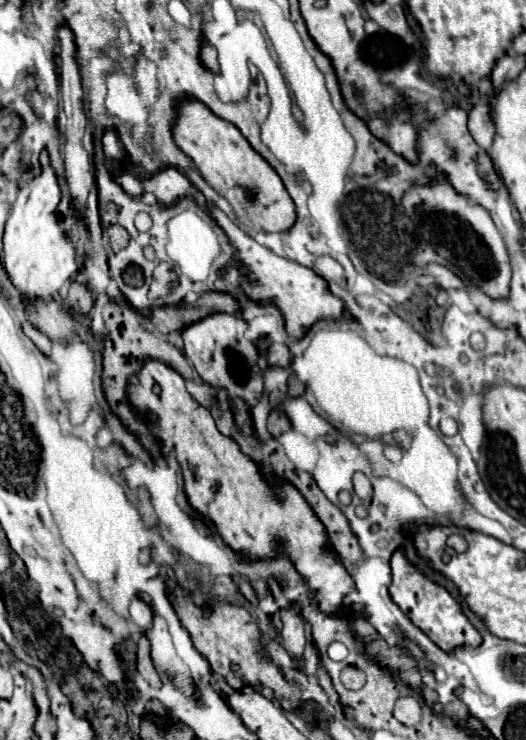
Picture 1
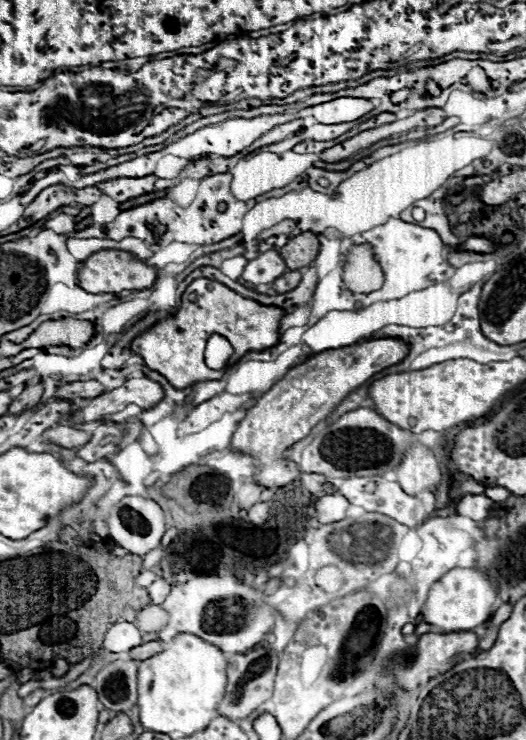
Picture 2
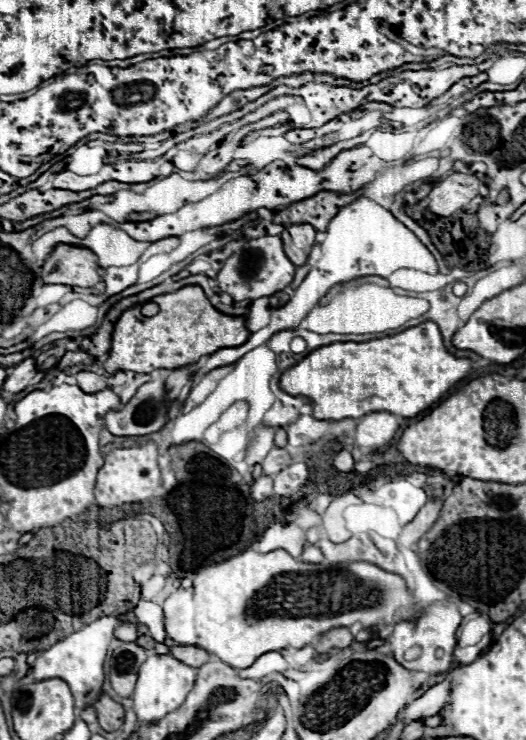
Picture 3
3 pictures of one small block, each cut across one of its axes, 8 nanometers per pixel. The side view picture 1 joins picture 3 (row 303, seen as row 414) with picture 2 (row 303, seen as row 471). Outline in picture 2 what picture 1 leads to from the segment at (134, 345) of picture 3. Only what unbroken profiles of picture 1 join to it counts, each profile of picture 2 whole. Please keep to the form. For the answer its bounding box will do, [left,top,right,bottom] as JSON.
[130,278,282,388]

